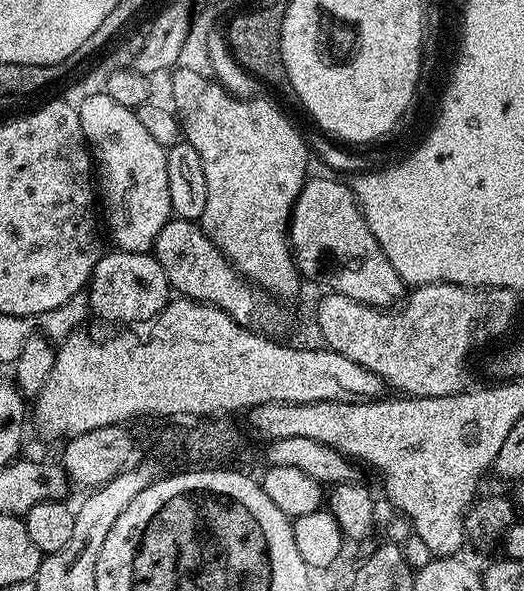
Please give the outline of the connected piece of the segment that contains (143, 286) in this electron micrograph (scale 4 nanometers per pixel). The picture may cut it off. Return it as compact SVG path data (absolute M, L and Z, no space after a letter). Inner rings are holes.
M112 249L93 268L89 283L91 314L107 322L146 324L158 316L169 301L167 277L154 253L138 254Z

